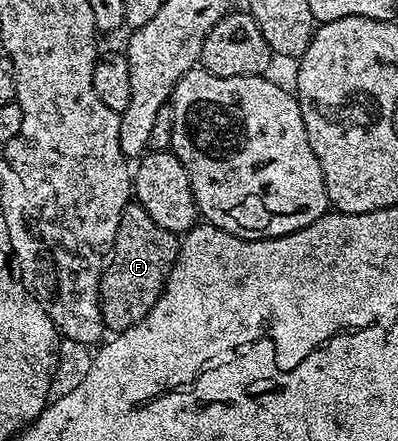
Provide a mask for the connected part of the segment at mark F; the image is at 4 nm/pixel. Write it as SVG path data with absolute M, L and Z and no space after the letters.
M130 202L119 218L119 230L113 243L113 251L101 275L101 313L106 329L120 334L135 326L155 306L171 274L171 266L177 257L178 233L163 230L154 222L143 206Z

